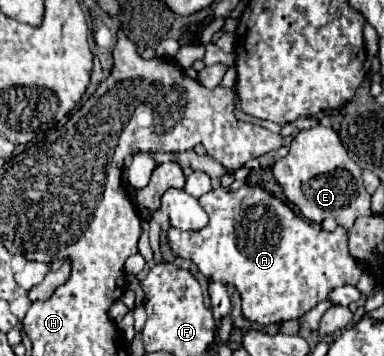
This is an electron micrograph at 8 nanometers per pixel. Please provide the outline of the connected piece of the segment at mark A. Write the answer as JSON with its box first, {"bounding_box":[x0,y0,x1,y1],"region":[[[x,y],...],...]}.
{"bounding_box":[168,184,362,326],"region":[[[244,184],[238,190],[216,188],[198,198],[200,206],[208,214],[208,224],[196,232],[184,232],[178,228],[168,230],[168,246],[174,256],[192,260],[198,270],[214,282],[232,284],[242,298],[242,312],[248,320],[266,326],[286,320],[298,320],[318,302],[324,302],[330,290],[338,286],[356,286],[362,276],[362,266],[348,254],[348,232],[342,226],[336,226],[334,232],[326,232],[302,216],[298,216],[286,202],[272,196],[260,186]]]}

